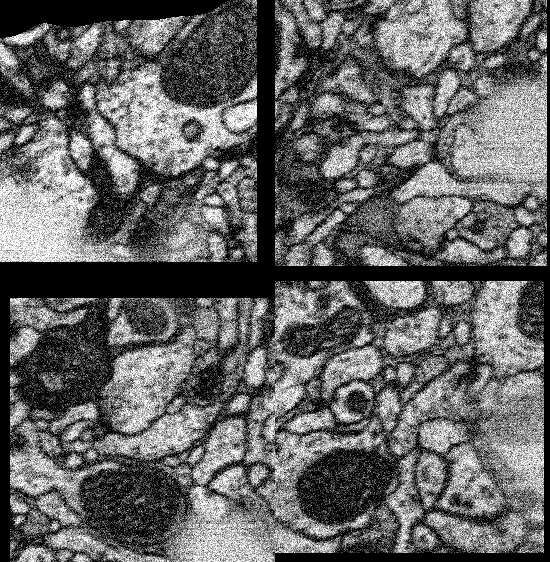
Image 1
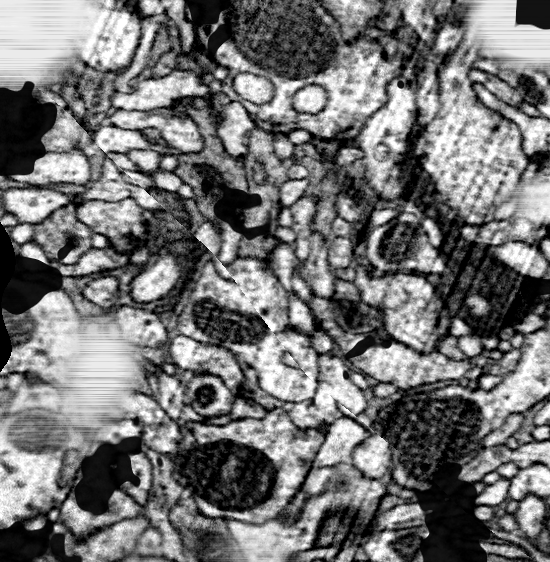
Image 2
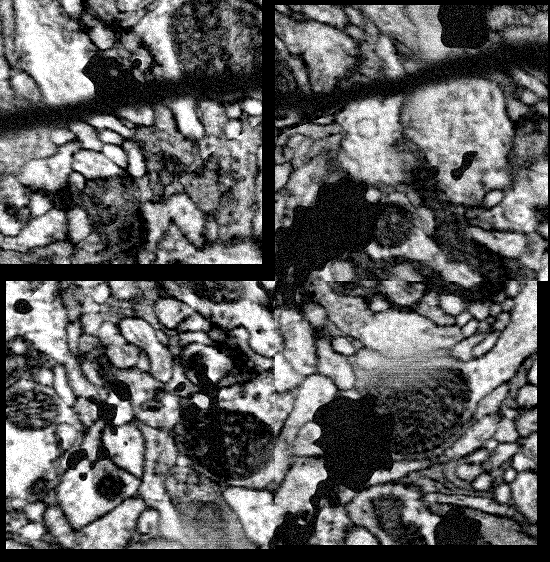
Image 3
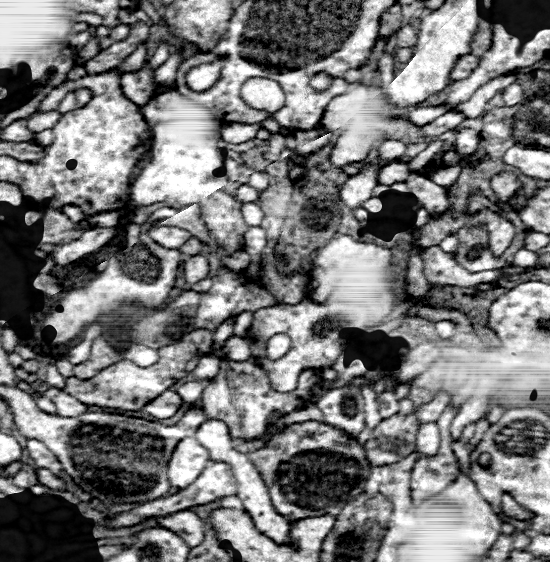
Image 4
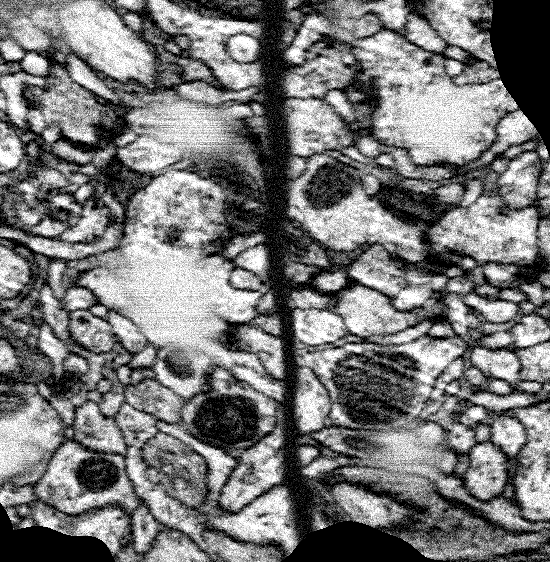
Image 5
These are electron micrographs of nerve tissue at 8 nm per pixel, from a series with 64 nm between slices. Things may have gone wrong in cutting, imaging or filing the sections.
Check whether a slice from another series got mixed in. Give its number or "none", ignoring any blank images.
none

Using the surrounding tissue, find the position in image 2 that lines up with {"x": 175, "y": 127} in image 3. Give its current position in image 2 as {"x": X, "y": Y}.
{"x": 224, "y": 153}

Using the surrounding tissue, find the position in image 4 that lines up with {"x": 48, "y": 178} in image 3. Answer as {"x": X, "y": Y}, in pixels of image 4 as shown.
{"x": 444, "y": 217}

